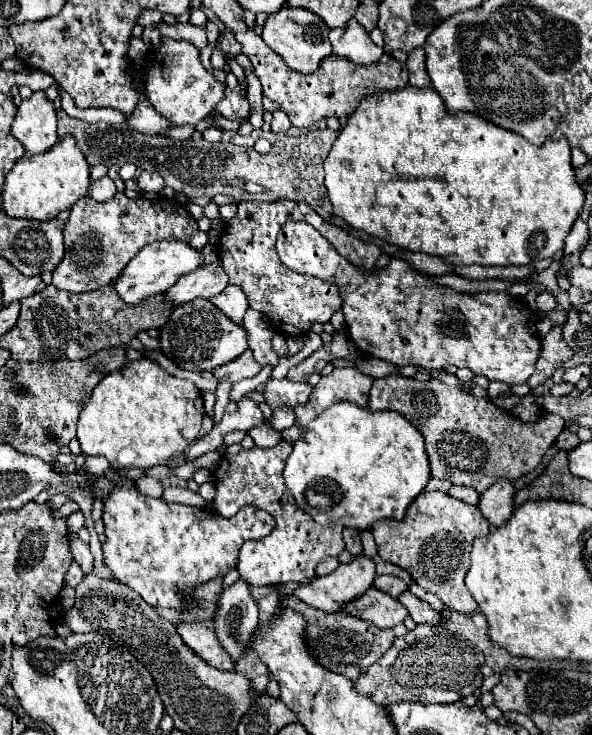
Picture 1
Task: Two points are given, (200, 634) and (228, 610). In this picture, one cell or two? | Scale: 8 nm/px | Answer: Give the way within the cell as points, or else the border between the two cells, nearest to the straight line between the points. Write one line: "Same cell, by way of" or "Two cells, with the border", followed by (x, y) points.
Two cells, with the border (213, 624), (215, 633), (217, 634), (218, 640), (221, 642), (221, 645), (223, 645), (224, 650), (227, 653), (229, 653), (229, 655), (236, 662)

